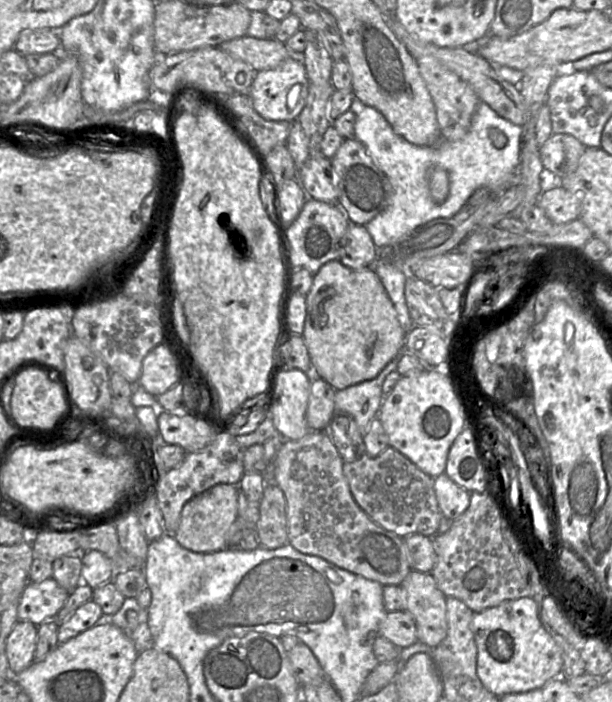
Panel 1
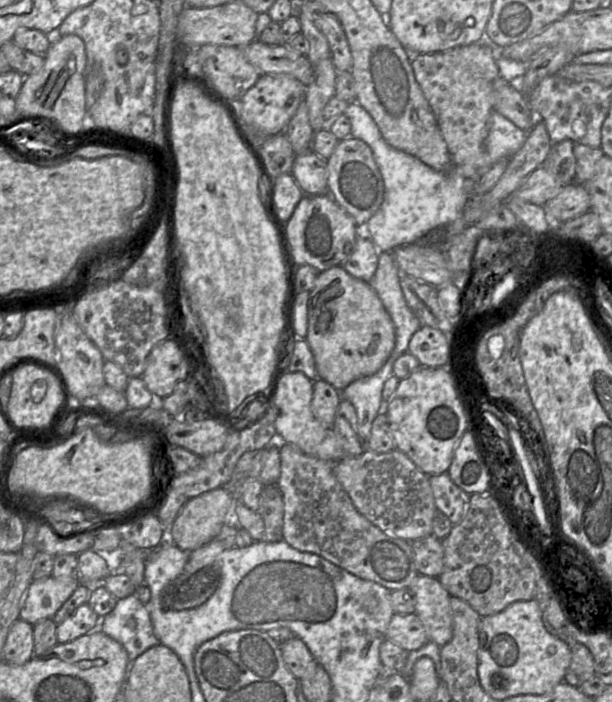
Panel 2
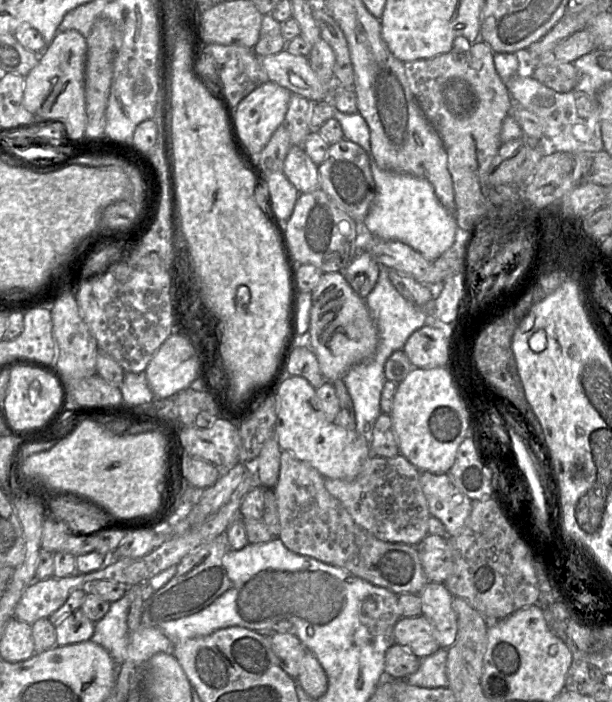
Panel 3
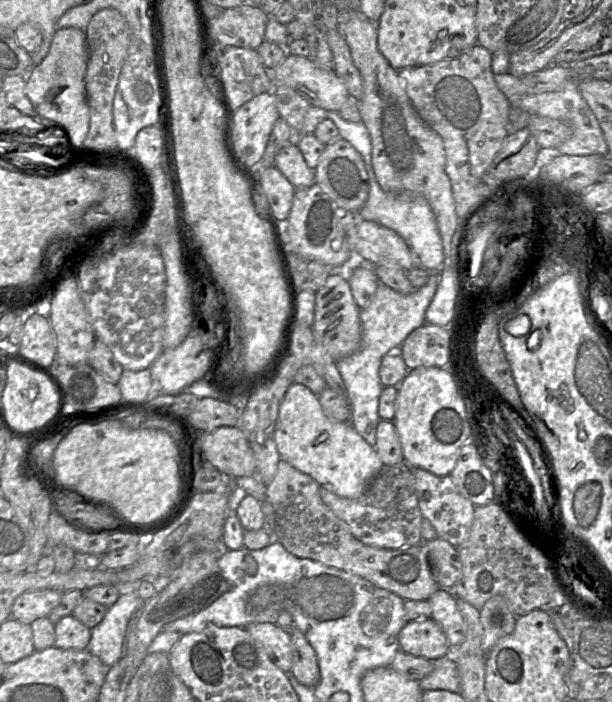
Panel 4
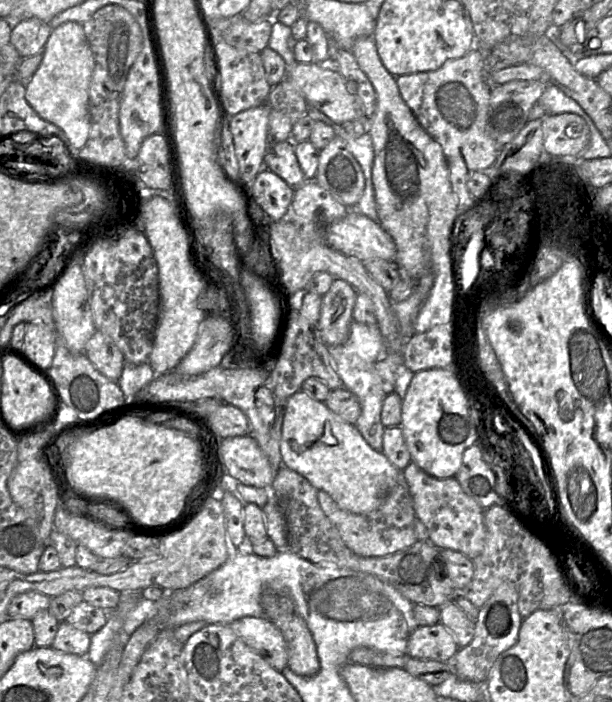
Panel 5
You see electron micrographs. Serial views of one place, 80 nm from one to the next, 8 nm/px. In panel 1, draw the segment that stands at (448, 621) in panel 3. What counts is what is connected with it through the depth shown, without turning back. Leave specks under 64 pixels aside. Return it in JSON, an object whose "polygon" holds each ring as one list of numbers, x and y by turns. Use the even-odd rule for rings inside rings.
{"polygon":[[411,570,400,584,406,595,406,611,412,614,416,622,418,641,435,648,447,635,447,596,438,588,431,573]]}

